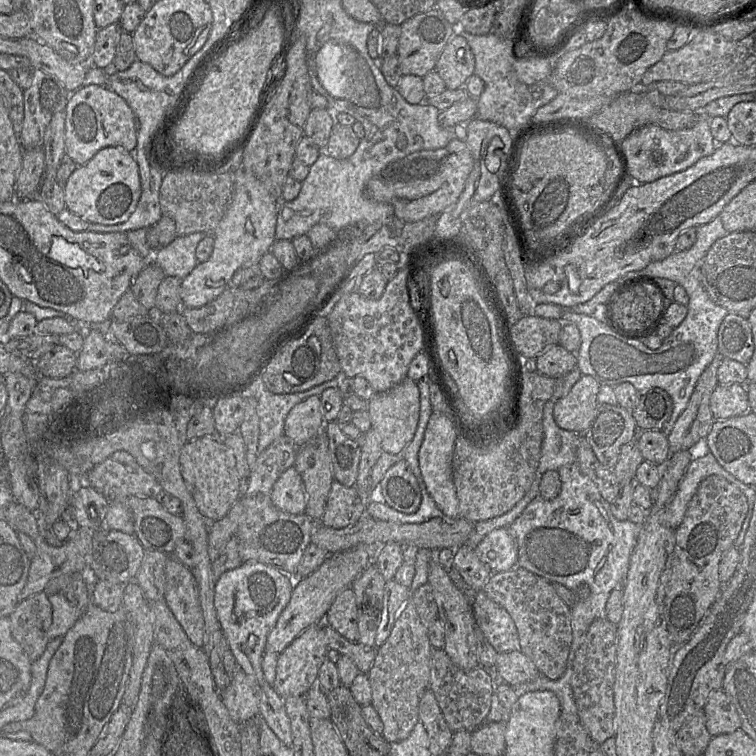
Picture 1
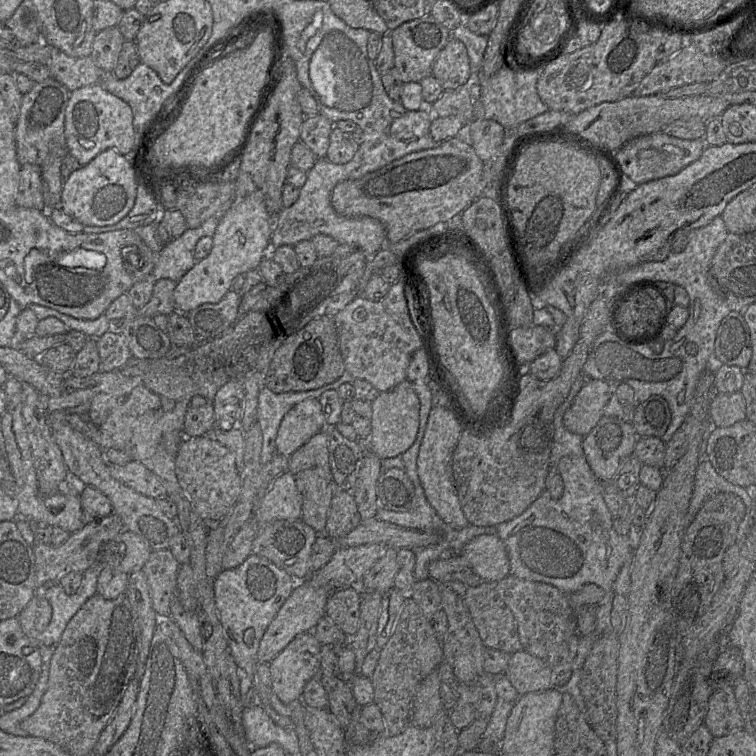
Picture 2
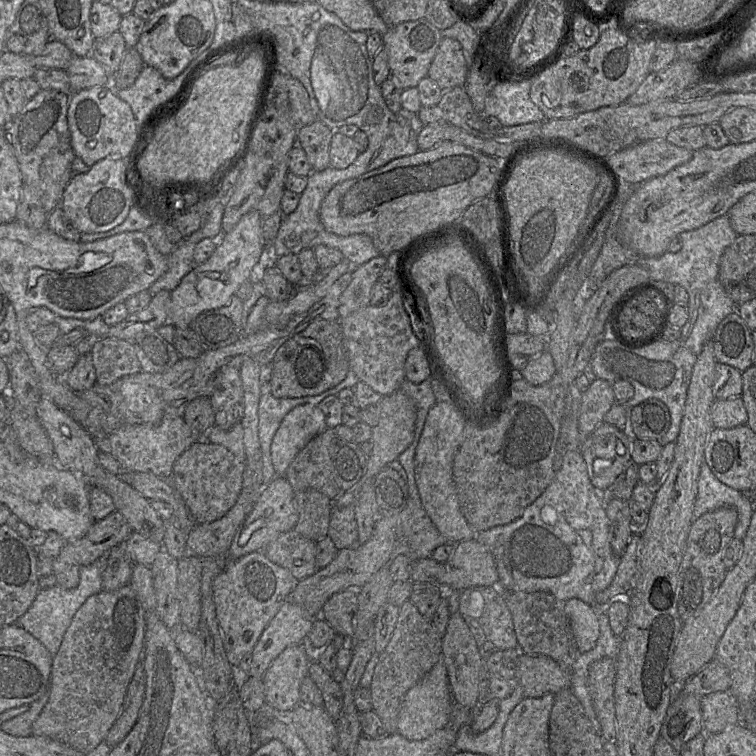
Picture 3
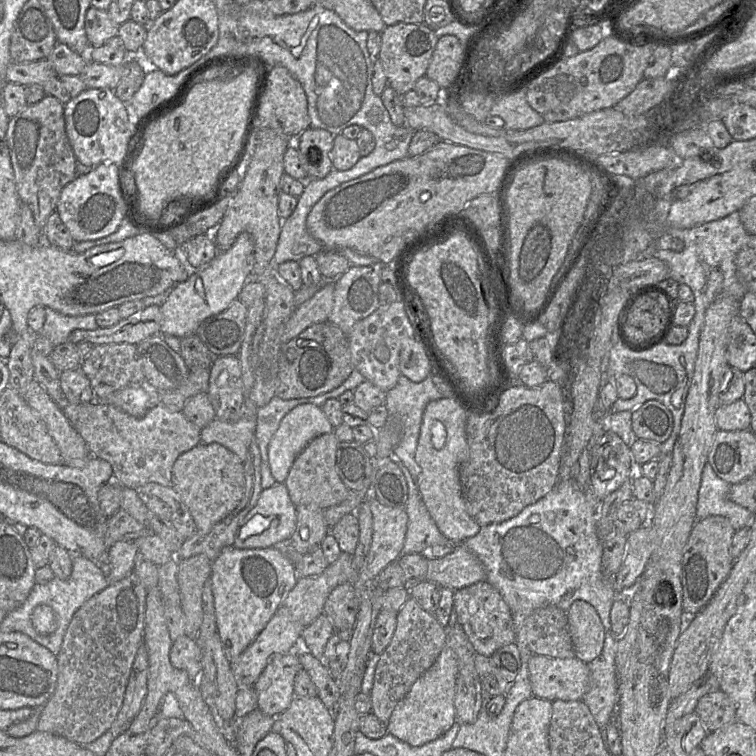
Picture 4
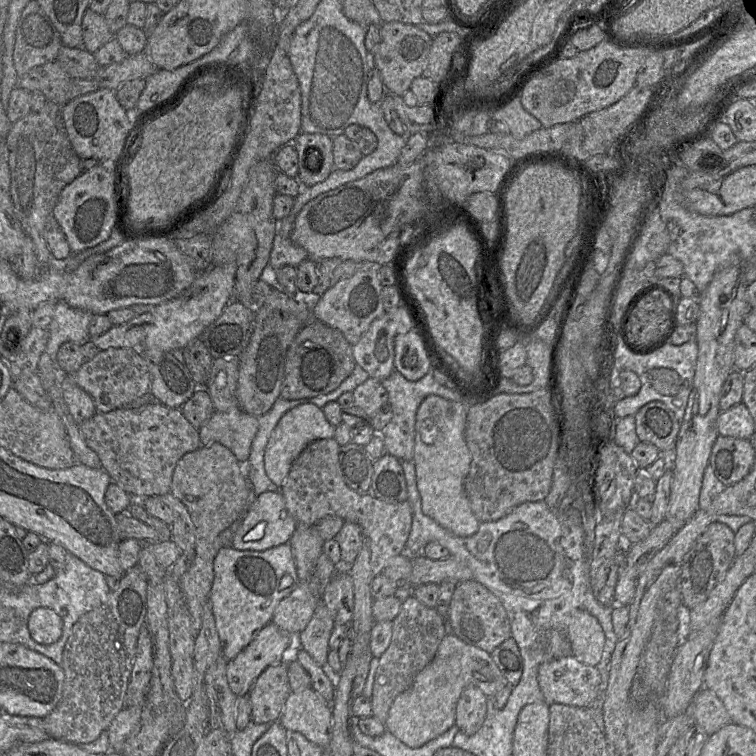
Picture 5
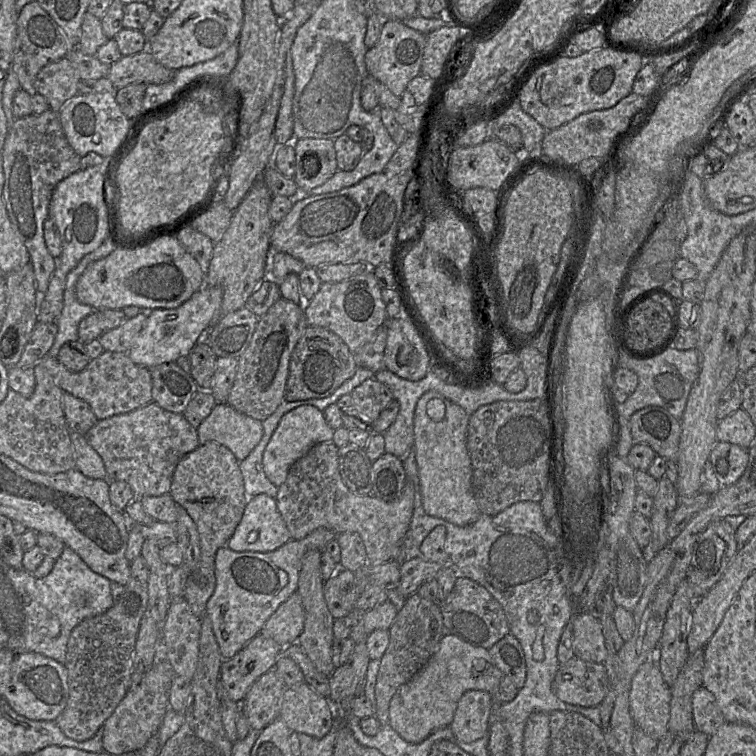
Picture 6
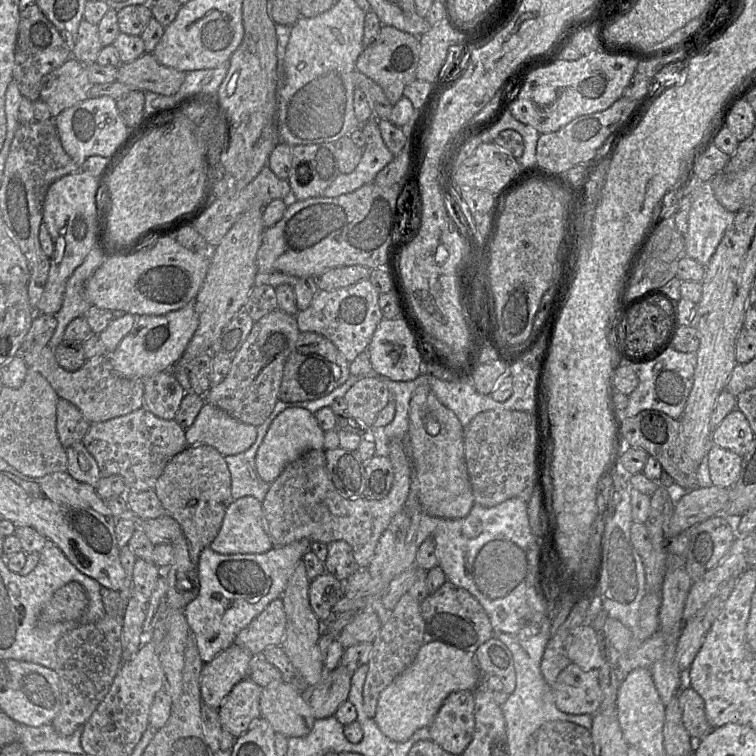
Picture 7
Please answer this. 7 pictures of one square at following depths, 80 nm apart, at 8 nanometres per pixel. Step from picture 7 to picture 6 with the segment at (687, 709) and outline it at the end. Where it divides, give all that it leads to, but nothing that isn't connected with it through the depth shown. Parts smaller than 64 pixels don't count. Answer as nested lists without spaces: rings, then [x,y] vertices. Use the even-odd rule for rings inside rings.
[[[704,686],[693,693],[692,717],[696,731],[706,735],[713,734],[726,722],[715,697]]]

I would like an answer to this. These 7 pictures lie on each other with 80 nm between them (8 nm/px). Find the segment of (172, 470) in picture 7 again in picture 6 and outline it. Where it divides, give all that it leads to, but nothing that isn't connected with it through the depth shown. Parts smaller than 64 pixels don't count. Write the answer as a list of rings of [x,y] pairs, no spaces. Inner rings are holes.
[[[215,441],[200,445],[178,462],[169,494],[188,512],[199,534],[200,557],[187,577],[184,599],[193,613],[201,619],[215,588],[216,553],[220,548],[227,547],[228,539],[239,524],[249,498],[244,489],[239,461],[227,447]]]

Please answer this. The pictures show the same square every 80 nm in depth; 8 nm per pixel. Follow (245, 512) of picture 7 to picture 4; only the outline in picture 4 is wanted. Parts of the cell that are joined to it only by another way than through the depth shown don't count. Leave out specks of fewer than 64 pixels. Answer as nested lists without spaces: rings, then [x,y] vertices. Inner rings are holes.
[[[276,482],[272,487],[262,489],[256,505],[240,523],[233,547],[237,549],[263,549],[288,540],[297,523],[296,506],[290,499],[284,483]]]

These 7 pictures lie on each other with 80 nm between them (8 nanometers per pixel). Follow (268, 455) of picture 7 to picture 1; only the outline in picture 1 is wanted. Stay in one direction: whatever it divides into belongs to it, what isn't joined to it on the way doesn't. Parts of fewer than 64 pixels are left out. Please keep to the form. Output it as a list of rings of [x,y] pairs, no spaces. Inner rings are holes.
[[[313,395],[296,404],[287,414],[284,422],[284,435],[292,440],[296,447],[303,446],[312,439],[324,426],[320,412],[320,396]]]

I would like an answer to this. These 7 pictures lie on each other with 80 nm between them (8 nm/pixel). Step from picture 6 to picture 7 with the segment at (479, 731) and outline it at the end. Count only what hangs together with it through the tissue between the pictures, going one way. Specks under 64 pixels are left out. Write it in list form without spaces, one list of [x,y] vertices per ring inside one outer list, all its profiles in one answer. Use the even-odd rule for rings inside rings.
[[[476,687],[451,694],[429,725],[429,739],[445,750],[462,754],[476,727]]]

